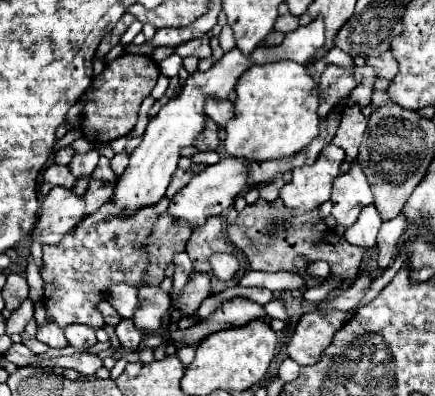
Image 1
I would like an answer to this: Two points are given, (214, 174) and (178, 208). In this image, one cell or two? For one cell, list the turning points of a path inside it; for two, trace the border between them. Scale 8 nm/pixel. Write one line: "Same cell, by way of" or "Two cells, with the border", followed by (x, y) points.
Same cell, by way of (194, 191)

